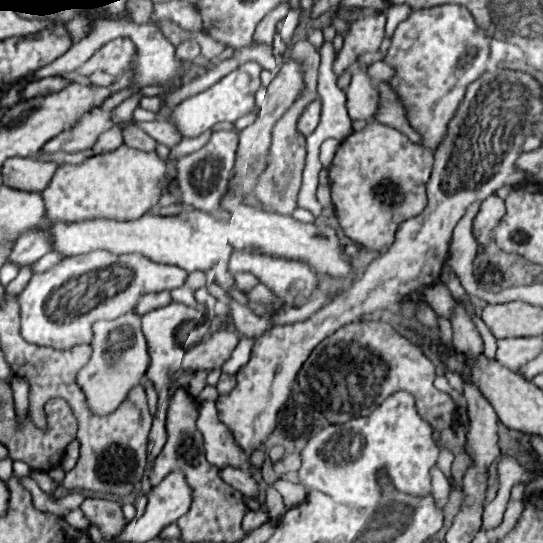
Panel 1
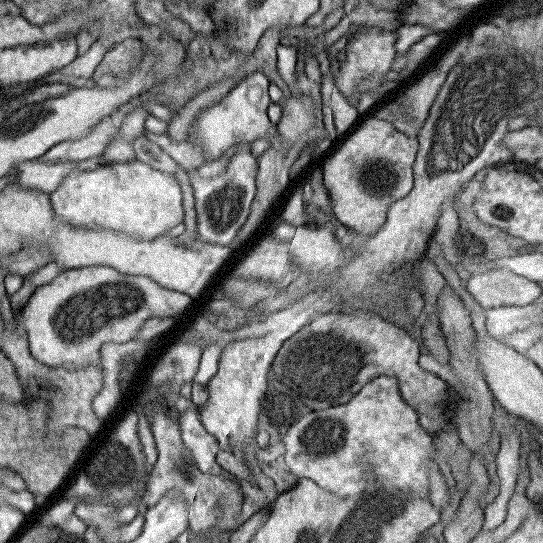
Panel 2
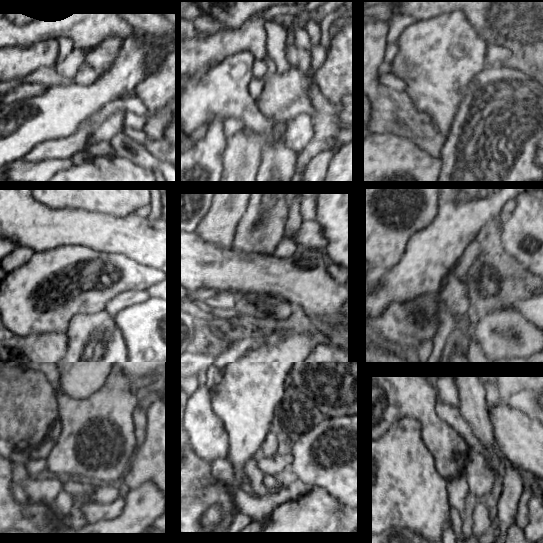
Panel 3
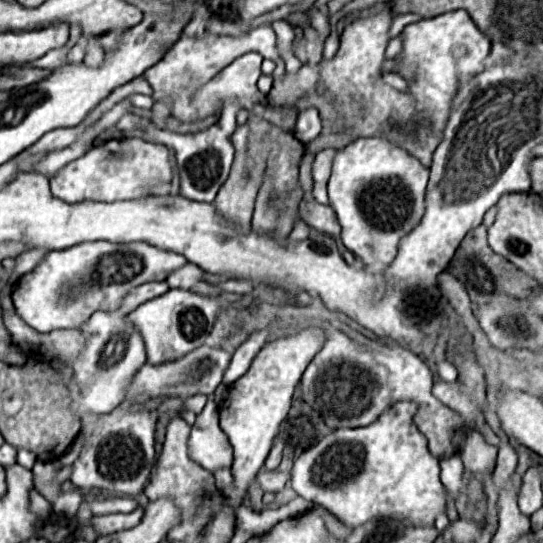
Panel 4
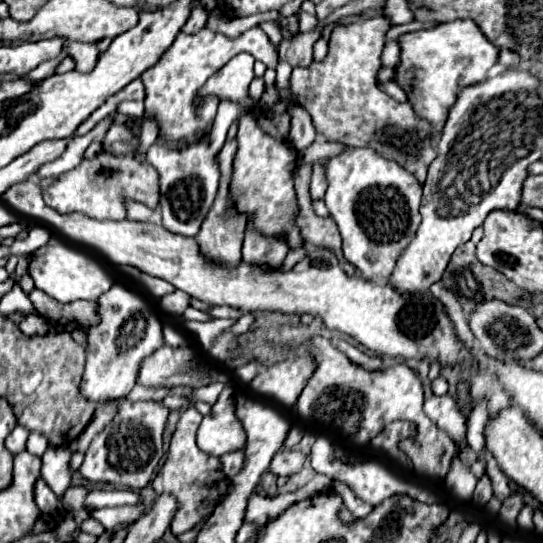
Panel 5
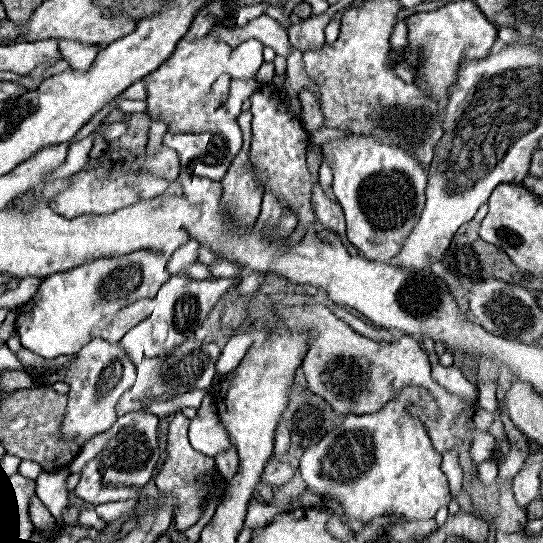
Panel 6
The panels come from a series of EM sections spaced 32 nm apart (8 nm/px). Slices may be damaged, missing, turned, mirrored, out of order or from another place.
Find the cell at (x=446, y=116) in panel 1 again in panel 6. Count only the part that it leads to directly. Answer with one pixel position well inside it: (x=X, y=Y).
(x=440, y=40)

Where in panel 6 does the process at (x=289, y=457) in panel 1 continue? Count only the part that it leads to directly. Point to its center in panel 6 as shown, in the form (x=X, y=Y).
(x=277, y=473)

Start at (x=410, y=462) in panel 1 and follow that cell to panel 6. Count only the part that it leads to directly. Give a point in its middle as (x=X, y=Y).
(x=391, y=463)

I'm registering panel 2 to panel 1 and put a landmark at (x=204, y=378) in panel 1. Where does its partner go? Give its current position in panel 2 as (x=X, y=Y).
(x=178, y=389)

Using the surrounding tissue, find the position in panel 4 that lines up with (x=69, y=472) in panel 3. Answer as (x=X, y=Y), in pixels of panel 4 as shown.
(x=90, y=483)

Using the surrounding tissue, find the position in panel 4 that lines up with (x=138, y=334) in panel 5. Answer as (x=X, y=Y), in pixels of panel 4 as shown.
(x=119, y=355)

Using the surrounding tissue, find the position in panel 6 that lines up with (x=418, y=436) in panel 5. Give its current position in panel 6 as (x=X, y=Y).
(x=429, y=401)

